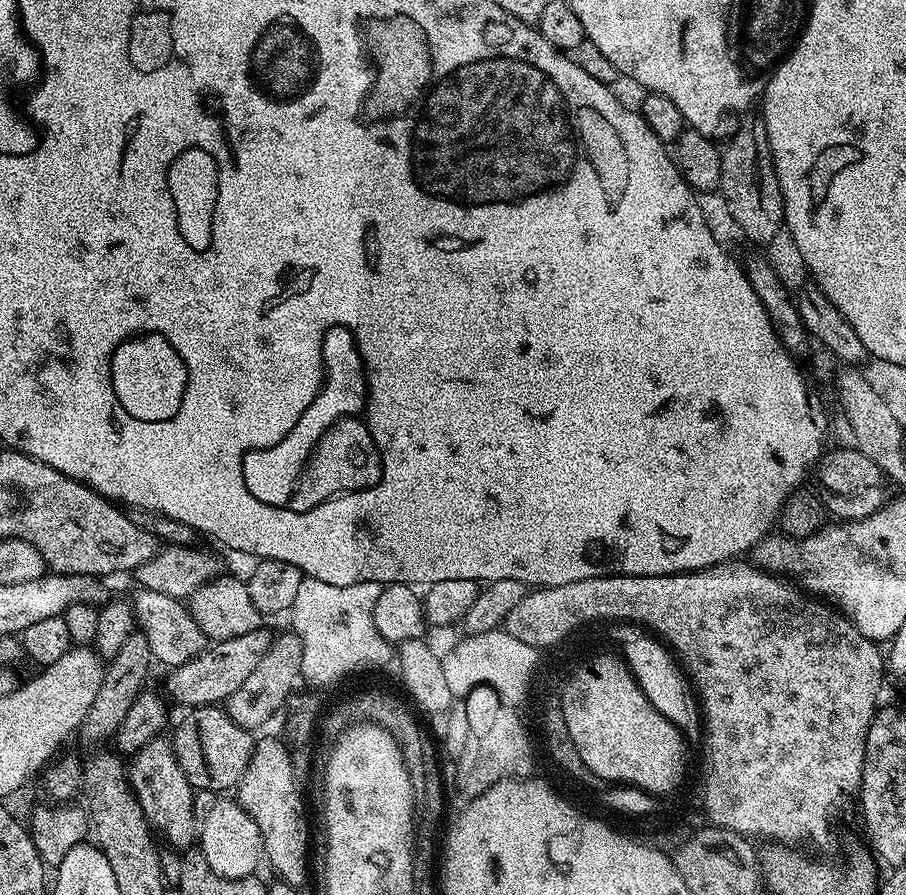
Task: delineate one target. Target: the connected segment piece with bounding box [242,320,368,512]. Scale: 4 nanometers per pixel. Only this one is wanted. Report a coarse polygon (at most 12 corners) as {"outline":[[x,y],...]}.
{"outline":[[356,328],[320,332],[314,402],[244,455],[246,490],[285,507],[333,423],[359,417],[368,378]]}

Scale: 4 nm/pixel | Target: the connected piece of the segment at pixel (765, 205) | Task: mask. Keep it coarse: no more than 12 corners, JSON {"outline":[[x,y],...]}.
{"outline":[[748,122],[723,145],[718,191],[742,236],[768,244],[784,199]]}

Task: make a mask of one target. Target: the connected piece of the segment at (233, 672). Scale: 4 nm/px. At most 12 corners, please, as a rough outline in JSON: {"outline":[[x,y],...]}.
{"outline":[[261,626],[167,673],[169,698],[223,705],[273,639]]}

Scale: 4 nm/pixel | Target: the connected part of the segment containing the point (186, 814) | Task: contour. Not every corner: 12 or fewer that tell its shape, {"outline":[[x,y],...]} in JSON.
{"outline":[[153,738],[131,757],[128,787],[174,847],[198,836],[194,789],[176,751]]}

